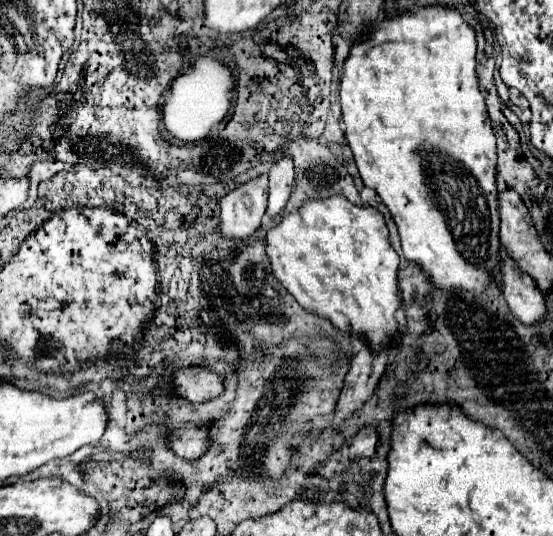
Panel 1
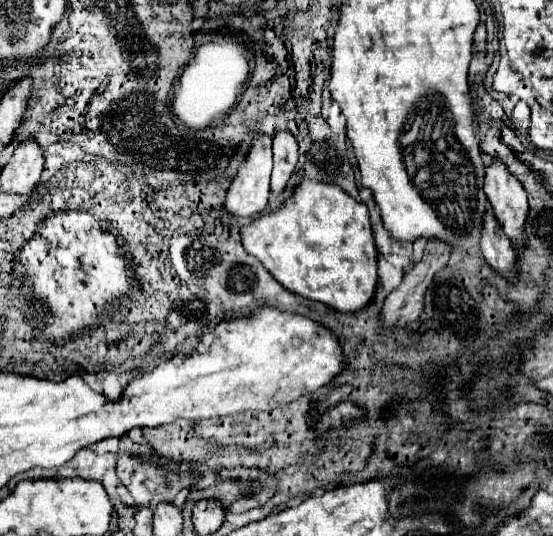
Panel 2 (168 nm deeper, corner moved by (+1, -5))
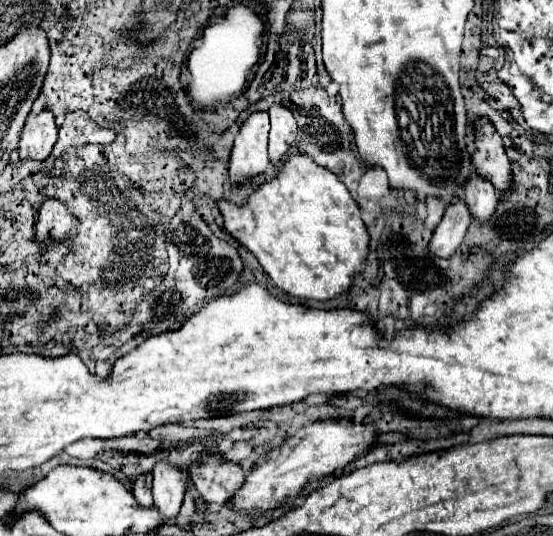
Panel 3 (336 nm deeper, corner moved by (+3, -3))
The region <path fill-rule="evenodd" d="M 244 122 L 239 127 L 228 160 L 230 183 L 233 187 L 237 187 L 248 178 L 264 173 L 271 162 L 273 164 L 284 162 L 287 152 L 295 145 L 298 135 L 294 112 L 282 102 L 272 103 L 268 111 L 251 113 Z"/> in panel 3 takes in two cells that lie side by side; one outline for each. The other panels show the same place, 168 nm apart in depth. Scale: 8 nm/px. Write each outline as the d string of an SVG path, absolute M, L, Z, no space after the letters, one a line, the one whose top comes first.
M282 102L272 103L269 107L270 131L268 134L268 156L273 164L286 160L290 147L295 145L298 126L293 110Z
M255 111L244 122L239 127L228 160L230 183L233 187L264 173L271 163L268 156L268 111Z

